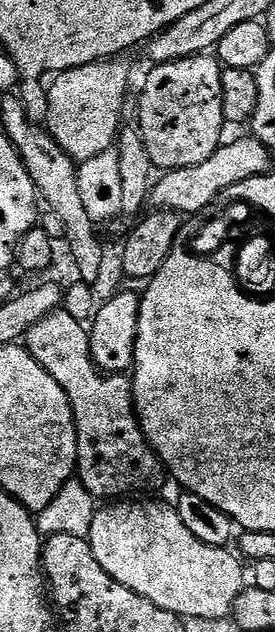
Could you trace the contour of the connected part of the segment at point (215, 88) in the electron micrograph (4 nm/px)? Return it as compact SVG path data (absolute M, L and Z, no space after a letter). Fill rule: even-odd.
M207 52L151 68L153 70L144 82L144 91L138 94L138 129L144 137L146 150L150 152L153 167L167 172L210 160L222 145L226 129L222 108L224 70L219 57Z

